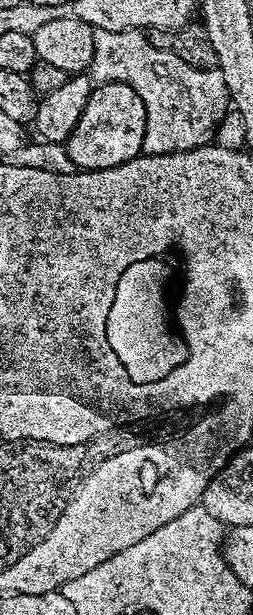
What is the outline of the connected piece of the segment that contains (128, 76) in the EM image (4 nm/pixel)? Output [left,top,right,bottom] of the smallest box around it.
[88,30,228,155]

